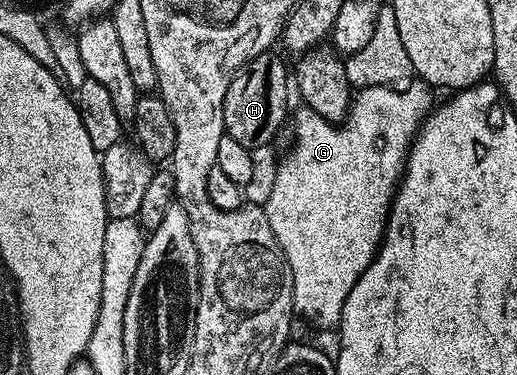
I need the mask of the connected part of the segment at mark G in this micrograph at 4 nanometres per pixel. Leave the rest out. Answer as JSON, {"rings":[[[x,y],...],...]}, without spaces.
{"rings":[[[414,83],[408,89],[366,87],[353,96],[348,115],[340,124],[322,119],[307,107],[300,107],[296,113],[292,150],[276,169],[262,217],[290,263],[292,308],[316,329],[335,330],[339,326],[346,295],[350,295],[354,283],[358,283],[380,249],[408,153],[434,105],[431,92],[424,83]]]}

